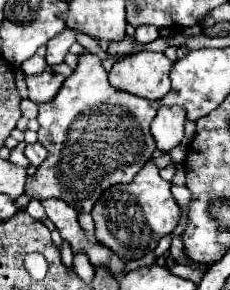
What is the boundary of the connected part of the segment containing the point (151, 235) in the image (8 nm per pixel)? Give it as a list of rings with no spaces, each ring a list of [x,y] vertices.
[[[148,160],[130,184],[112,186],[94,204],[92,218],[96,224],[96,238],[116,254],[122,254],[122,258],[138,260],[146,256],[144,252],[154,250],[160,238],[172,234],[180,222],[180,208],[170,192],[170,186],[170,182],[160,178],[158,166]]]

